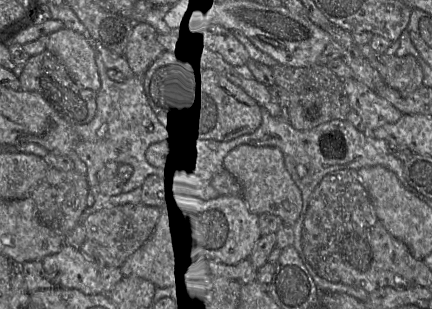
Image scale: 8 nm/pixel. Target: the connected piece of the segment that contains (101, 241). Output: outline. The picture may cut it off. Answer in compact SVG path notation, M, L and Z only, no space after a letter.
M142 203L103 208L88 215L83 221L86 239L94 242L101 254L104 265L118 267L136 252L150 237L160 215L160 209Z

